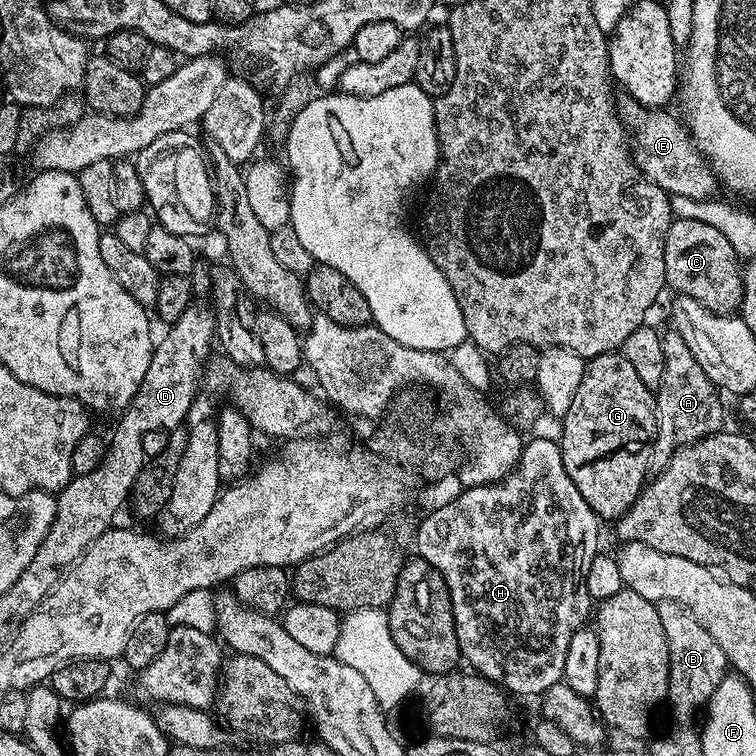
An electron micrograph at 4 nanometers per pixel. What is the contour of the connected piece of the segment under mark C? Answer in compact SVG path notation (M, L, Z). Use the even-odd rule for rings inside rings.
M674 218L663 242L665 285L673 293L694 298L720 315L735 313L742 303L742 262L719 230L699 220Z

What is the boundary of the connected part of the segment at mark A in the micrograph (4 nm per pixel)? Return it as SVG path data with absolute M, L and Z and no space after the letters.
M668 330L662 336L662 350L665 351L665 370L662 372L661 384L654 389L656 437L652 439L652 453L648 459L648 471L652 474L661 472L668 465L668 459L685 444L712 436L725 427L721 393L710 382L710 378L706 378L706 370L698 366L694 354L690 354L690 346L682 342L675 330Z

